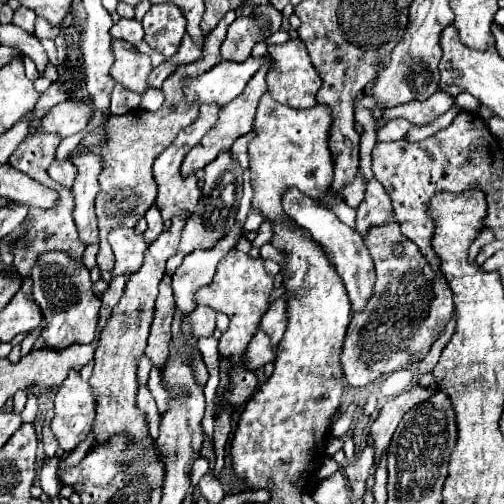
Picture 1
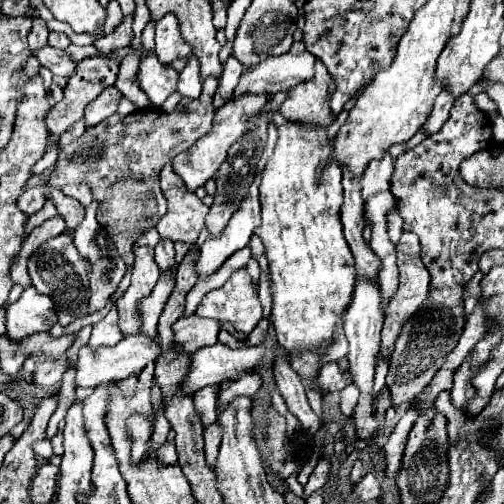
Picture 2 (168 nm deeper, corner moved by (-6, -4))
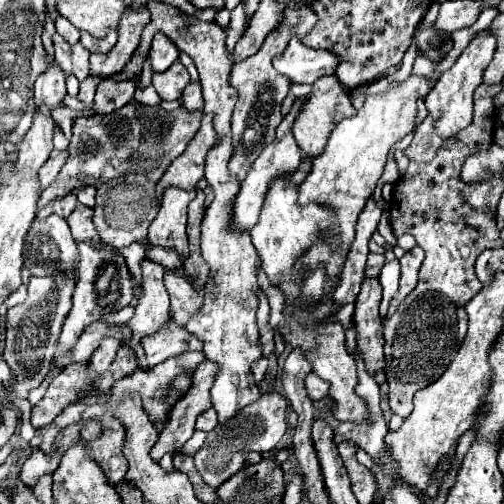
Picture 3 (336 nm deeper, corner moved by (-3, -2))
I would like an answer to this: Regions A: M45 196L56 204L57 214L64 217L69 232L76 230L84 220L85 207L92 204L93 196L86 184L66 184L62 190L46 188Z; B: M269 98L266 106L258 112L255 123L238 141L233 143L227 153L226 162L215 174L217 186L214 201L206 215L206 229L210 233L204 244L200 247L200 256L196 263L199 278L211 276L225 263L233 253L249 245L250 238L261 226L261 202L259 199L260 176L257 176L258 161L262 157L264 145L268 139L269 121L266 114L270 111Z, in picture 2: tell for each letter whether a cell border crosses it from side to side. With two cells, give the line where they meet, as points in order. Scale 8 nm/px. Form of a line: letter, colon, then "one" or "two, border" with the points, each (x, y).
A: two, border (60, 190), (67, 196), (75, 198), (84, 208)
B: two, border (258, 176), (249, 185), (245, 195), (221, 231), (216, 235), (210, 236)

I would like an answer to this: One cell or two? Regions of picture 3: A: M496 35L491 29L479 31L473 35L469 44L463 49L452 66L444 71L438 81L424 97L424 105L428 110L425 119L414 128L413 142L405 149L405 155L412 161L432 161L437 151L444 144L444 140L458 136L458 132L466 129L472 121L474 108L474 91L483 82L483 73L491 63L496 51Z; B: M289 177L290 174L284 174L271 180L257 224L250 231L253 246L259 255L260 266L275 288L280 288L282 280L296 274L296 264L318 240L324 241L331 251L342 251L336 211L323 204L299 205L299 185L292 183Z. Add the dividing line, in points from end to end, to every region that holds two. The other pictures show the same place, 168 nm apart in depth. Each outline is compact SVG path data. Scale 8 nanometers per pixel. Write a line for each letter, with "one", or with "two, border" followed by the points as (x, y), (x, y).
A: two, border (428, 114), (433, 117), (435, 131), (443, 140)
B: one

